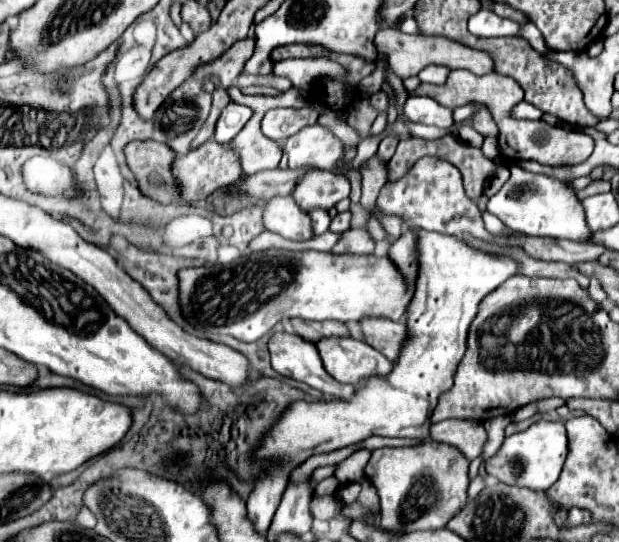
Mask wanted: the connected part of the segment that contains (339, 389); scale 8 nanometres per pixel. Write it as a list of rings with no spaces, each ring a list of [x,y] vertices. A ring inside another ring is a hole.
[[[274,333],[270,337],[268,347],[270,347],[270,355],[272,355],[272,367],[280,375],[296,379],[296,381],[302,381],[302,383],[306,383],[306,385],[322,391],[324,395],[332,395],[332,397],[338,397],[338,399],[350,399],[350,397],[354,397],[354,393],[356,393],[354,385],[338,383],[336,379],[332,379],[326,373],[326,369],[324,369],[324,365],[320,361],[320,355],[318,355],[318,349],[316,349],[314,343],[304,341],[302,337],[292,335],[292,333]]]

